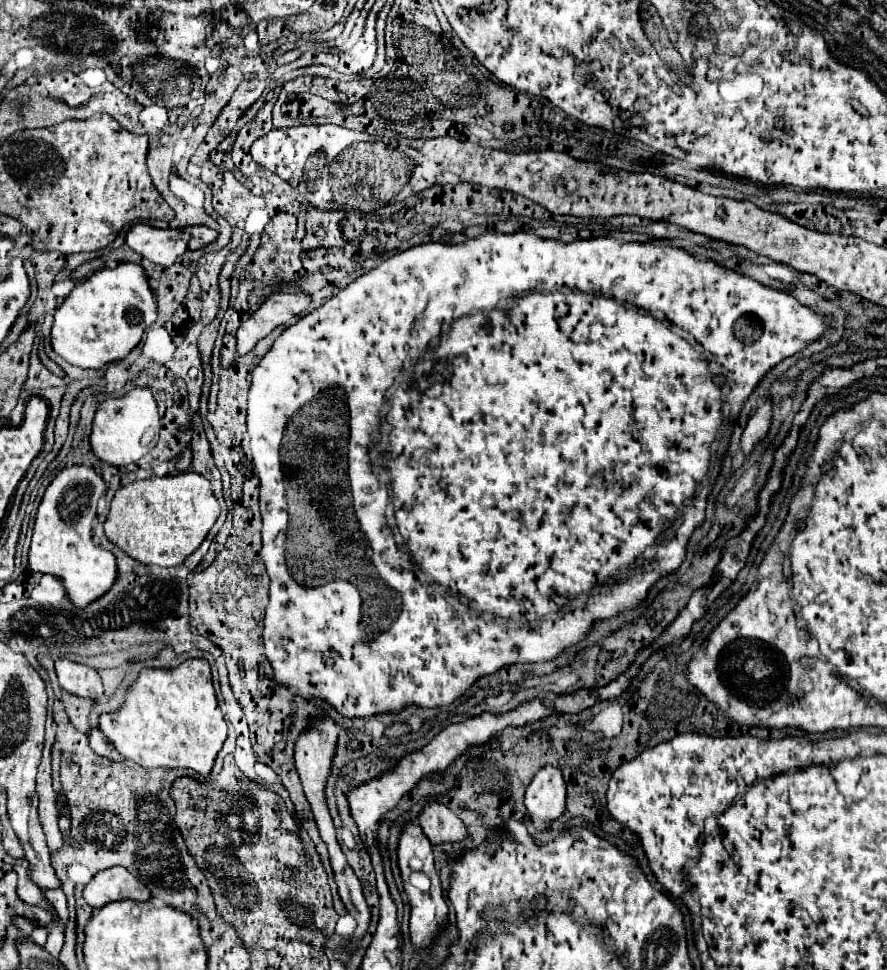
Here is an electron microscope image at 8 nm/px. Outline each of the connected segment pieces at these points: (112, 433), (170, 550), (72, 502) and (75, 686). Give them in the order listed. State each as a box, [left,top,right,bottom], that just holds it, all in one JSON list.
[[92,386,160,466],[104,472,218,566],[30,466,114,608],[56,658,104,700]]

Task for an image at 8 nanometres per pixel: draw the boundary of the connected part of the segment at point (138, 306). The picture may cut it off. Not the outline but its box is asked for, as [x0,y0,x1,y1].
[52,264,156,368]

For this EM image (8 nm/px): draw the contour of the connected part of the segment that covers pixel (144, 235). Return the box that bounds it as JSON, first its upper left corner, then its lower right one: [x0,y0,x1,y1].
[126,224,190,266]

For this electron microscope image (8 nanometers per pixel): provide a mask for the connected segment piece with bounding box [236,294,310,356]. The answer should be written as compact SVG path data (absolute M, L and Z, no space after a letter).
M272 294L236 332L238 356L248 354L276 326L298 320L310 306L308 294Z

